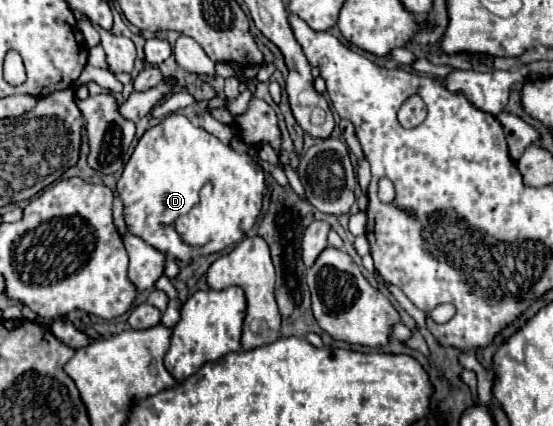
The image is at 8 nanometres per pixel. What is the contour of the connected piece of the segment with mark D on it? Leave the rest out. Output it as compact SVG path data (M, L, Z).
M171 115L145 131L139 139L121 179L117 181L117 195L125 205L125 223L131 235L141 237L165 255L189 263L195 257L223 251L247 235L263 209L267 179L265 169L251 153L239 153L231 145L223 145L217 137L203 127L195 127L183 115Z

